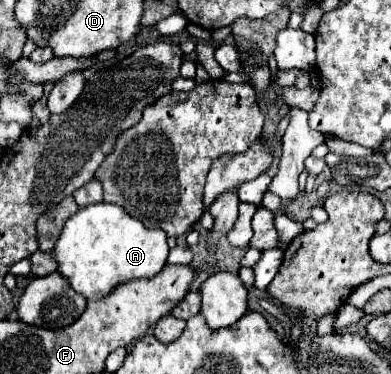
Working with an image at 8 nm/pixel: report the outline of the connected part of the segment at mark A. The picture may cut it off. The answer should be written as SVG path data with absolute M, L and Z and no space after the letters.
M91 204L79 208L61 232L59 242L53 248L59 272L71 282L73 290L87 300L101 300L113 288L133 278L151 278L167 264L167 236L157 228L145 228L137 218L131 218L117 204Z

